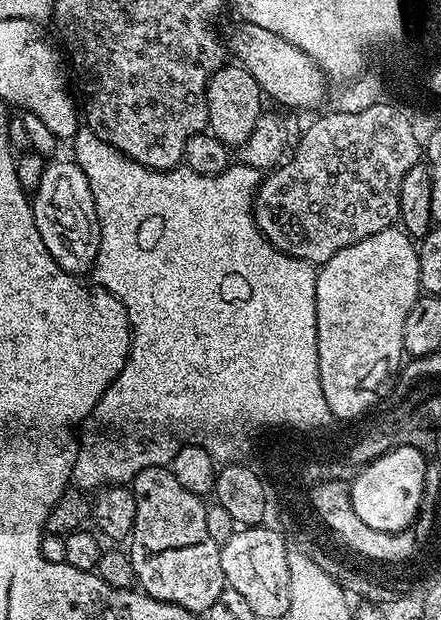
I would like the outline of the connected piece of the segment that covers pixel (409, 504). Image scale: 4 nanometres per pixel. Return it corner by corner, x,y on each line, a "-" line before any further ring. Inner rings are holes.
391,446
359,468
350,481
352,506
362,522
375,530
388,533
404,532
412,521
412,512
419,505
421,462
413,446

